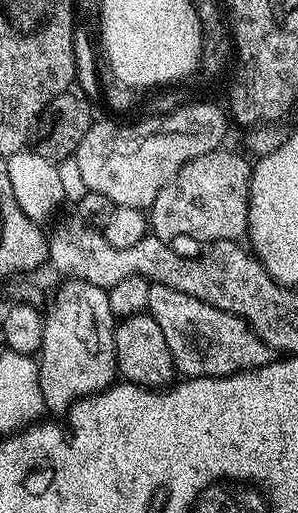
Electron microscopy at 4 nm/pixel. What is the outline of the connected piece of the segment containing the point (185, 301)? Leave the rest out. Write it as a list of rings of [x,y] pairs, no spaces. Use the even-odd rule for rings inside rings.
[[[152,283],[149,289],[149,305],[146,314],[161,325],[161,333],[165,333],[165,345],[169,345],[169,353],[175,362],[175,370],[180,376],[196,379],[197,377],[221,377],[232,375],[238,371],[257,369],[261,365],[269,365],[273,358],[273,350],[269,344],[248,327],[246,321],[233,313],[225,313],[197,297],[189,297],[189,293],[181,293],[164,283]]]

